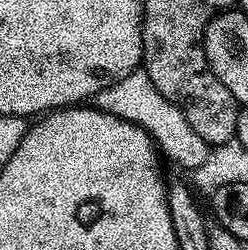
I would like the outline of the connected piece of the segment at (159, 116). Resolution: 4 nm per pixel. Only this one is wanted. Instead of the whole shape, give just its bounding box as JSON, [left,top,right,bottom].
[92,67,211,171]

